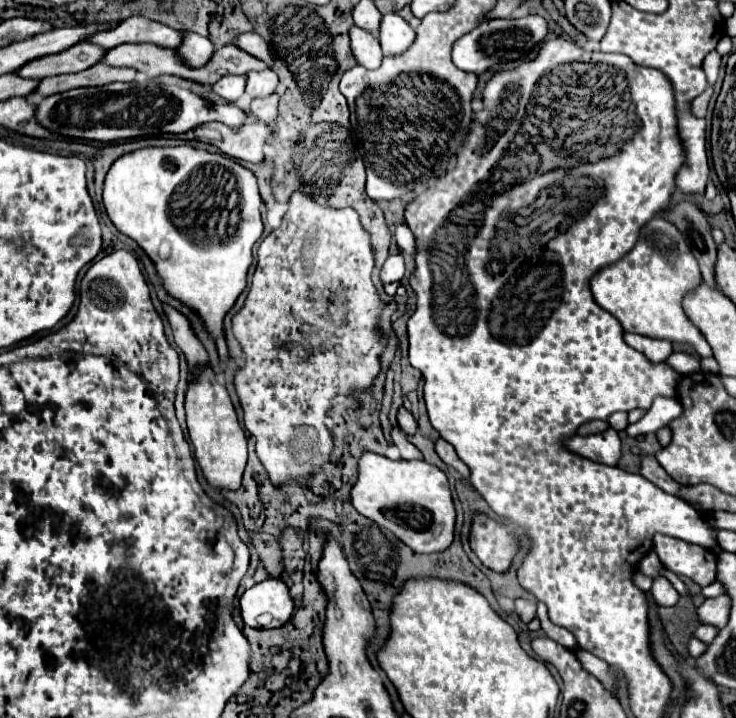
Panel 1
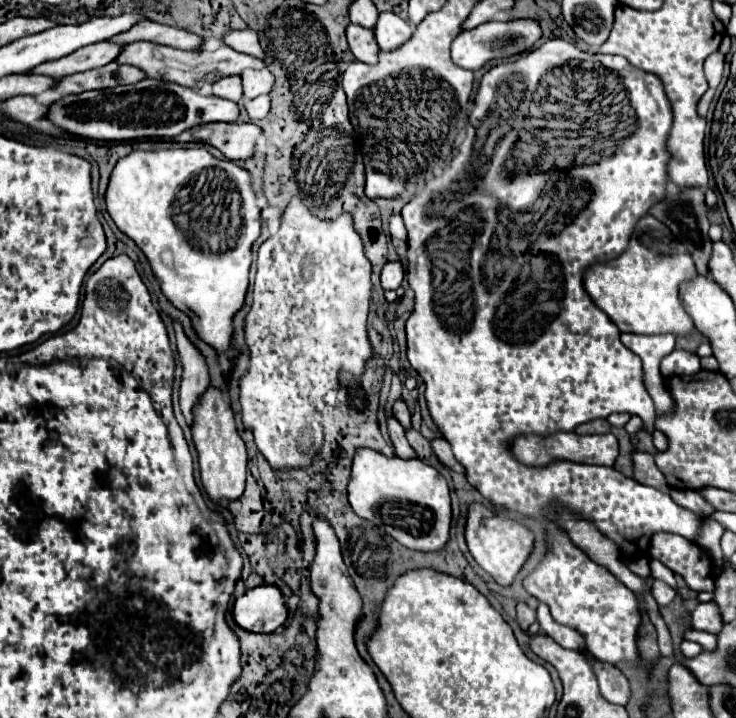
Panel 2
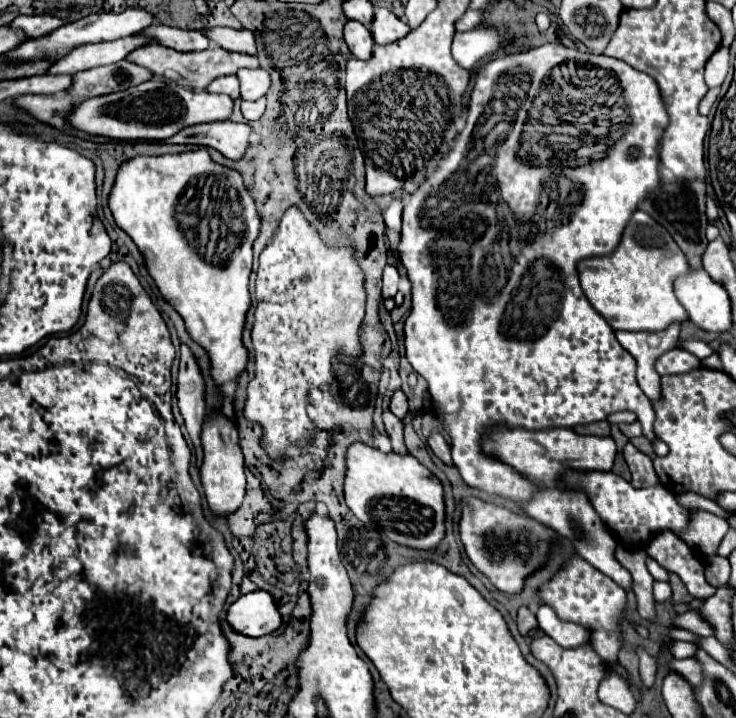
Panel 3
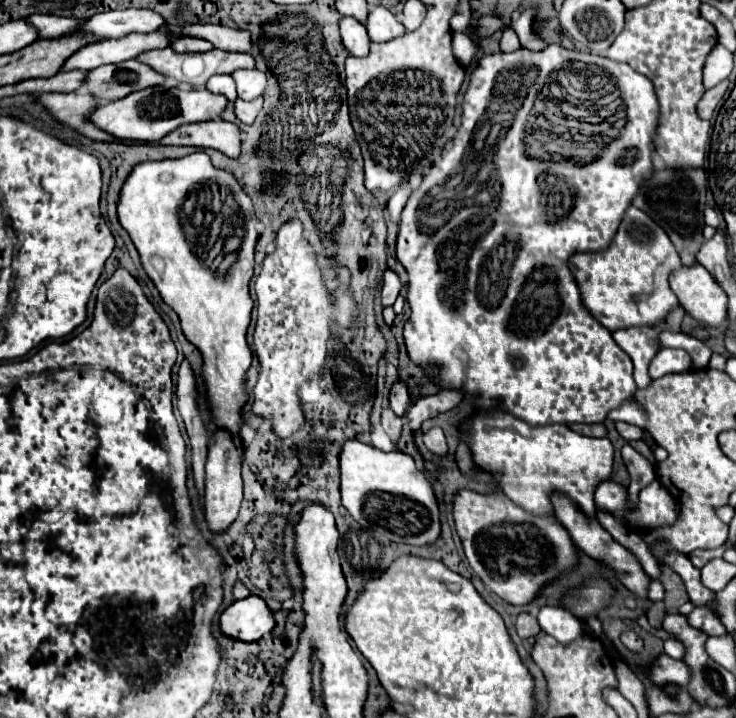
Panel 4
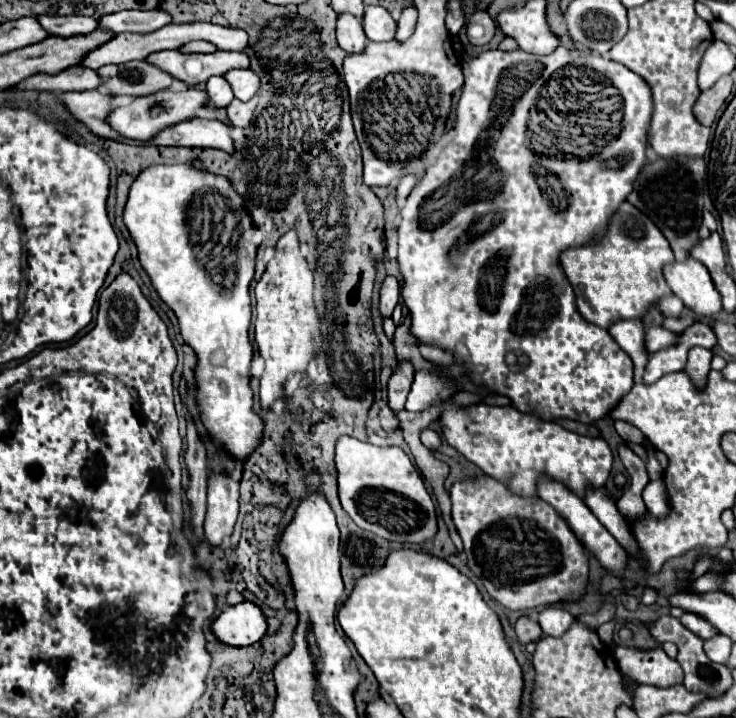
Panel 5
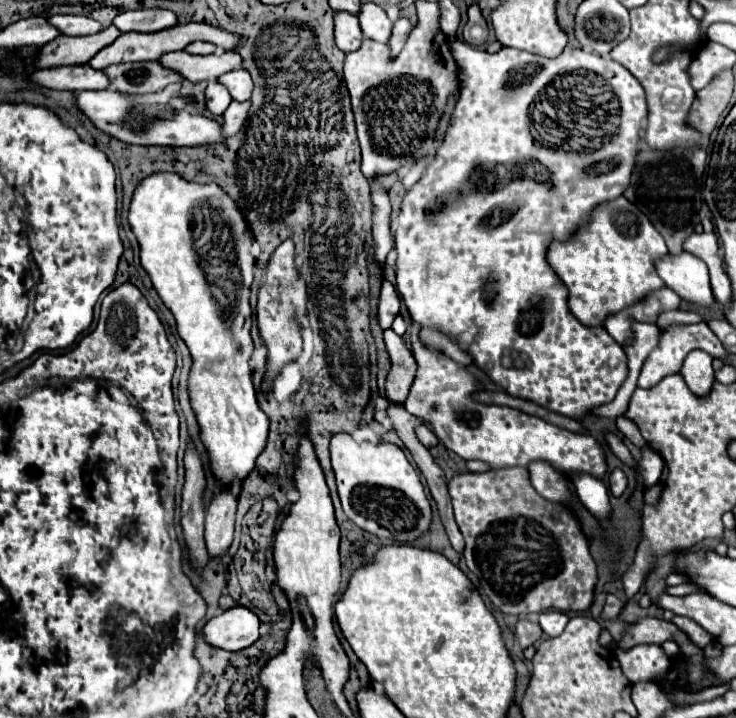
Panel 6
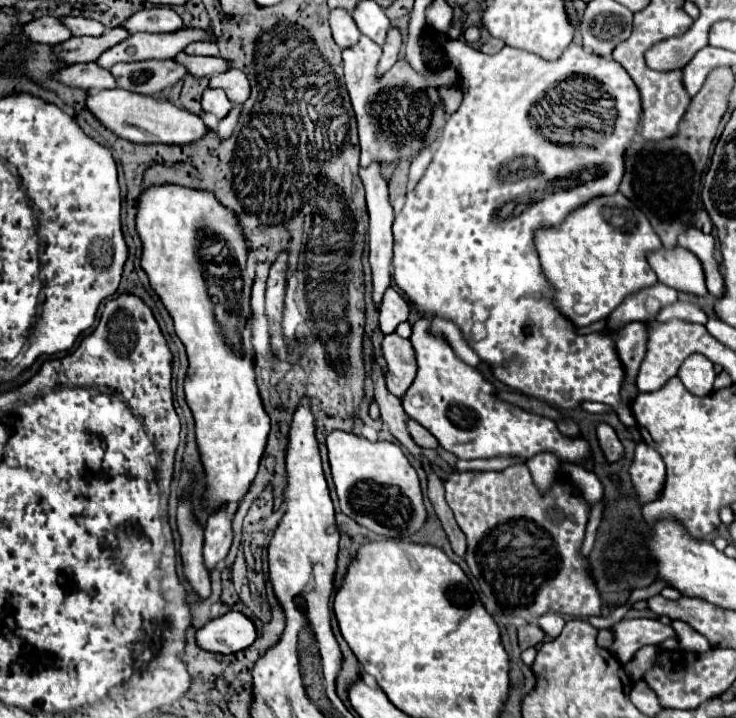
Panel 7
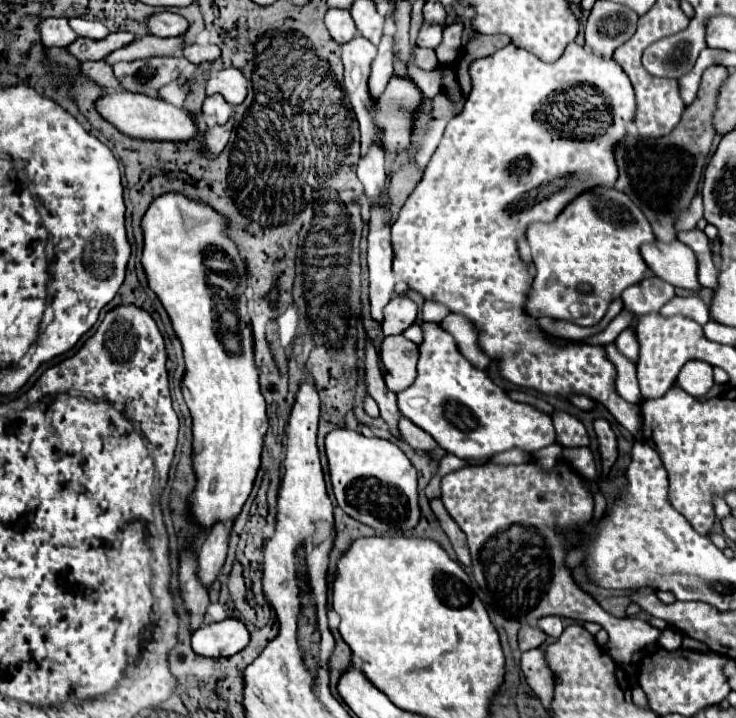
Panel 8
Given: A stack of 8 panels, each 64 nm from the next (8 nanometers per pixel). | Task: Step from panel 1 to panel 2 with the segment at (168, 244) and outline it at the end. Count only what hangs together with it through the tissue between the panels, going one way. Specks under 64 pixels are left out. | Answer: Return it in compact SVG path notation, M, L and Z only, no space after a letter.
M174 148L174 150L136 150L124 158L118 160L110 174L108 182L108 214L112 216L114 224L118 226L120 232L130 236L138 248L146 254L156 278L160 280L160 288L164 296L182 312L186 312L192 318L194 330L198 336L208 342L210 346L216 348L216 352L226 352L226 356L232 360L236 356L236 350L230 344L232 336L232 316L242 308L244 296L248 290L248 270L252 264L252 244L260 236L260 210L244 210L242 224L240 224L240 234L234 246L226 248L224 252L214 252L214 250L202 250L194 248L184 232L180 230L178 224L178 194L186 194L186 178L214 178L214 180L204 180L204 182L228 182L220 178L228 178L228 174L248 174L240 166L236 166L230 160L220 160L212 156L204 148Z

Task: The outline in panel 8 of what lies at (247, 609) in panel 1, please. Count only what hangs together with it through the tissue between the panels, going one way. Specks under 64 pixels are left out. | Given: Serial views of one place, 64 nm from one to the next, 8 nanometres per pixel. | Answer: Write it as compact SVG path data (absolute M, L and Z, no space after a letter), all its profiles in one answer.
M226 618L222 622L212 622L198 628L192 634L192 648L200 656L232 656L244 650L250 642L250 632L246 624L238 618Z

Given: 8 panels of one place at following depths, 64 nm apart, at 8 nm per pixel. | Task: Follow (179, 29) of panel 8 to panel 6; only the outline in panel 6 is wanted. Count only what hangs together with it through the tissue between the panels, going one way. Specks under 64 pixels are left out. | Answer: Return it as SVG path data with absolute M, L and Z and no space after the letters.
M162 8L122 12L112 20L112 24L120 32L158 32L158 30L174 26L176 22L178 22L176 14Z

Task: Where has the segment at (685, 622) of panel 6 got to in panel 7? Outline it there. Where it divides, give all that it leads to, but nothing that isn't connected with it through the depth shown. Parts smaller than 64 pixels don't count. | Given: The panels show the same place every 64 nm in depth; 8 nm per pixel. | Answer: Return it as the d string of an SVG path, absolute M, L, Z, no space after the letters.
M674 620L672 622L672 628L676 630L678 634L678 640L682 642L682 648L684 650L690 650L690 652L708 652L712 646L708 644L708 640L704 636L700 636L700 632L692 632L692 628L688 628L688 624L680 622L680 620Z

